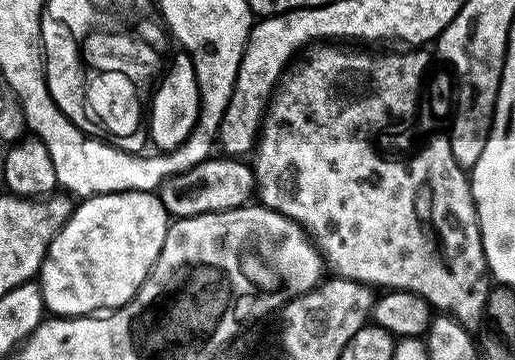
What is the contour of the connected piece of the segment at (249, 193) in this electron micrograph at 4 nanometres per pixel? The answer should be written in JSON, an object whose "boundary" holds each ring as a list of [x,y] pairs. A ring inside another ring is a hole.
{"boundary":[[[214,156],[189,168],[185,173],[166,179],[157,194],[168,214],[174,218],[199,216],[201,213],[227,211],[244,206],[254,196],[255,172],[237,157]]]}

